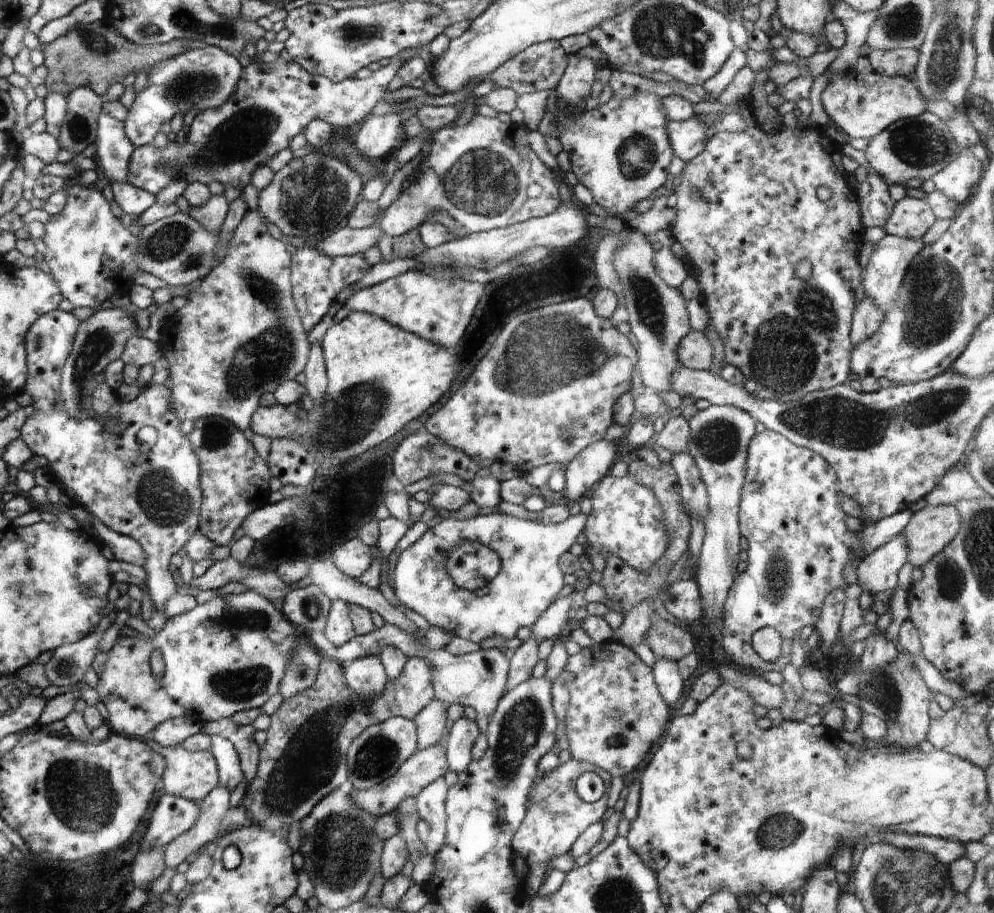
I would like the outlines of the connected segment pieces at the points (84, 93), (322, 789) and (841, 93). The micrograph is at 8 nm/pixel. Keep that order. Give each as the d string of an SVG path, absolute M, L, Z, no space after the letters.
M78 86L68 94L67 104L57 142L60 148L80 154L96 141L96 122L103 110L102 95L86 86Z
M322 656L312 688L290 699L284 699L283 705L271 716L271 726L266 733L267 740L259 753L256 777L253 783L248 784L242 802L246 814L252 818L252 825L266 828L270 832L282 832L289 830L292 824L302 822L326 796L340 789L348 779L348 770L345 769L346 754L351 741L357 738L361 731L394 716L412 721L433 697L432 666L424 658L409 657L402 674L396 680L388 680L388 685L379 697L366 702L348 688L344 666Z
M855 70L838 72L824 88L821 104L832 124L837 125L844 134L868 140L898 120L918 117L927 108L915 80L908 77L886 77L875 72L870 76L861 76Z

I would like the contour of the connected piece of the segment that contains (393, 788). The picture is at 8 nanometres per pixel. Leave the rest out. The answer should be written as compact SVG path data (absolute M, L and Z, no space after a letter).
M437 743L434 744L434 746L430 746L430 748L416 750L416 752L414 752L390 778L386 778L384 782L380 782L380 784L376 784L376 786L365 790L356 790L356 788L354 788L348 794L350 794L352 802L356 802L356 804L360 806L360 810L366 810L368 814L372 814L376 819L380 816L393 813L395 809L398 808L398 804L400 804L402 800L406 800L408 796L416 799L416 796L418 796L428 784L431 784L438 778L444 777L448 770L445 747Z

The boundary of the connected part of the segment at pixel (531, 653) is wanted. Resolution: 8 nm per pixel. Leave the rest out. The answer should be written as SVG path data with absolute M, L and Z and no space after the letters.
M532 632L529 638L522 642L518 650L514 652L514 656L510 659L507 690L512 690L514 686L526 682L528 678L533 676L534 667L539 661L538 652L539 643L536 642L536 636Z

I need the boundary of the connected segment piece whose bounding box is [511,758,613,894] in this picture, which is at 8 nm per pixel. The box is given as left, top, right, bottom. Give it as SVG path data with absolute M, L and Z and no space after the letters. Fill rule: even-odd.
M571 758L568 762L560 764L558 768L554 768L550 774L542 776L542 780L536 784L534 794L529 796L524 820L514 832L511 845L514 854L524 858L528 864L526 888L529 894L536 894L539 891L552 858L569 853L574 842L590 824L601 822L607 817L609 814L607 794L611 788L612 778L608 772L594 764ZM584 772L593 772L600 776L607 790L606 794L593 804L580 799L575 790L576 781Z

